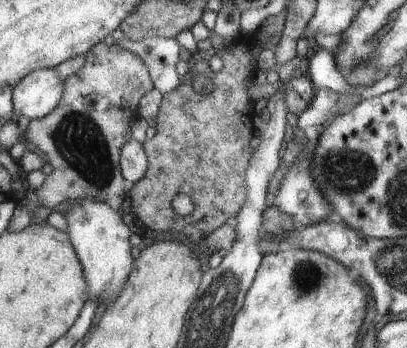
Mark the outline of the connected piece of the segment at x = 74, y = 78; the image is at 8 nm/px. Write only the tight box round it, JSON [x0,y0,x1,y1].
[20,41,153,209]

